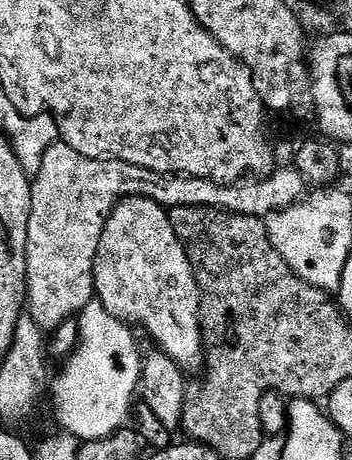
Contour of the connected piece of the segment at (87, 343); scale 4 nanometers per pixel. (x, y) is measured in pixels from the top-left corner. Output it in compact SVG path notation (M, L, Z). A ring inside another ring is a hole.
M97 300L77 315L79 342L66 359L67 367L53 378L50 387L55 418L62 429L80 443L113 436L128 425L131 405L137 400L144 359L139 354L132 327L105 309Z

